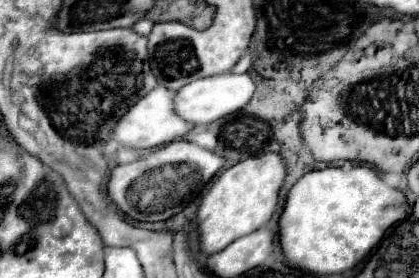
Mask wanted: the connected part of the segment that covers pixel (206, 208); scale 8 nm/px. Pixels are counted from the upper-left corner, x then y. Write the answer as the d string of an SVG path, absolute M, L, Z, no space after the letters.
M265 153L259 157L249 157L221 175L217 175L211 183L207 193L201 197L197 209L197 225L199 225L199 249L203 255L219 253L235 239L249 235L261 229L271 215L275 213L279 189L285 179L285 165L279 155Z

